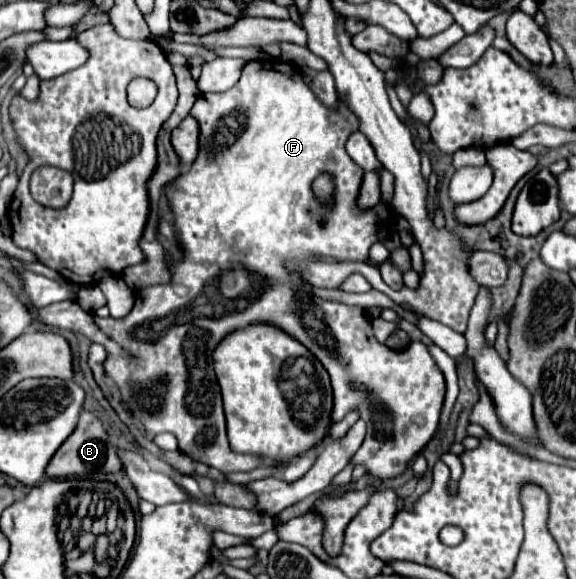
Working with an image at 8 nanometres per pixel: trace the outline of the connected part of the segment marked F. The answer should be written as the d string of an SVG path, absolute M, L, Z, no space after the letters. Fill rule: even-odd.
M252 60L242 68L242 76L236 82L236 86L232 86L226 92L216 92L216 94L200 94L194 108L192 108L192 116L198 118L200 122L200 154L196 158L196 162L192 164L190 172L178 176L168 188L166 188L166 196L168 202L174 210L174 220L176 220L176 228L180 232L180 244L184 248L184 260L182 264L172 262L170 270L172 270L172 282L164 284L164 286L152 286L152 288L144 288L136 294L136 304L132 308L132 312L122 318L122 320L114 320L114 318L86 318L86 312L78 306L78 302L60 302L60 304L52 304L40 310L40 320L48 326L56 326L62 330L72 330L76 334L84 334L86 338L102 344L108 350L108 360L106 360L106 374L116 382L120 394L122 394L122 402L126 402L132 408L132 418L138 420L134 422L138 428L144 428L150 434L160 434L160 432L172 432L178 438L178 446L180 452L188 454L194 462L202 462L206 466L212 466L220 472L250 472L254 468L258 468L262 464L262 458L242 458L238 452L234 452L230 448L228 436L226 436L226 422L224 422L224 410L222 410L222 396L220 396L220 386L216 384L216 376L214 376L214 368L212 368L212 350L218 346L218 342L230 334L236 328L244 328L248 324L256 324L256 322L268 322L274 326L280 326L284 332L292 334L298 342L302 342L304 346L310 348L310 352L326 366L328 374L330 374L330 382L332 382L332 390L334 390L334 406L332 406L332 416L330 416L330 424L340 422L352 408L360 410L362 420L366 420L368 424L368 432L366 432L366 440L364 444L358 448L358 454L352 458L354 466L364 466L366 472L376 478L376 480L390 480L400 476L408 462L434 438L436 430L438 430L438 418L440 418L440 410L442 410L442 402L444 402L444 394L446 394L446 382L444 382L444 374L438 368L438 364L434 362L432 354L428 352L426 344L422 342L410 342L406 350L396 352L388 346L382 346L374 334L372 334L372 326L366 318L366 310L360 306L346 306L346 304L334 304L334 302L326 302L326 300L316 300L312 294L308 294L306 290L298 290L302 288L302 280L296 274L290 274L282 262L286 258L300 258L300 260L312 260L312 256L332 256L338 260L354 260L354 262L366 262L368 258L368 250L374 242L378 242L378 230L384 224L382 214L378 208L360 208L358 206L358 192L360 192L360 184L364 178L364 170L348 156L344 144L348 140L350 134L358 132L358 118L356 114L352 114L352 110L338 100L338 108L328 108L324 106L316 94L304 84L302 78L302 70L294 68L290 64L275 64L281 63L276 61ZM320 174L328 174L334 182L334 194L332 200L334 204L326 210L326 214L322 214L322 208L326 206L324 202L320 202L316 198L316 194L312 192L312 182L320 176Z

